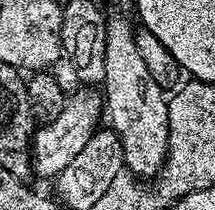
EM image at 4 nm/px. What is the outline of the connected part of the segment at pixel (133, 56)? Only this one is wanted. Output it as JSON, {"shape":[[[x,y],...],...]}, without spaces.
{"shape":[[[109,24],[106,29],[106,71],[102,82],[103,102],[106,104],[106,119],[113,131],[120,135],[124,166],[131,174],[148,181],[160,174],[168,156],[168,99],[160,92],[161,84],[146,69],[135,44],[134,29]]]}

